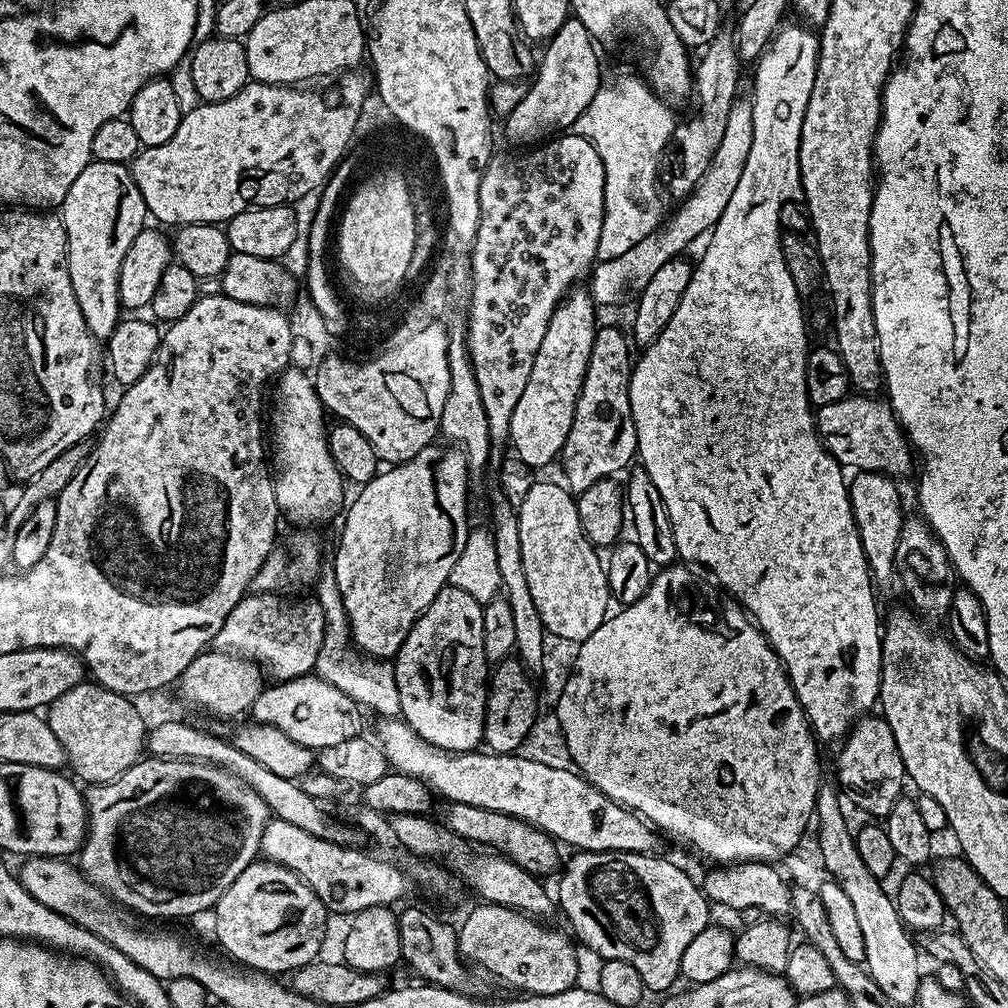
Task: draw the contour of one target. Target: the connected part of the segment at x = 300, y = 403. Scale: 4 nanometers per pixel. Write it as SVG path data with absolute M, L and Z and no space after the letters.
M289 366L280 373L275 381L276 405L270 408L270 448L276 451L274 456L274 483L276 485L276 506L296 524L316 524L319 520L328 520L336 512L340 503L345 503L343 492L346 489L345 481L340 475L340 467L328 449L326 435L326 409L320 403L316 386L311 375L308 376L300 368Z

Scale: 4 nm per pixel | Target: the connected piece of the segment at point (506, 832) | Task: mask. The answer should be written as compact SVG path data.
M452 804L449 809L446 827L453 836L459 836L461 841L473 840L476 844L500 845L499 849L503 855L531 872L532 875L541 878L547 878L552 871L555 873L561 867L562 859L560 860L559 852L561 849L558 847L557 841L547 836L542 830L530 826L525 820L465 804Z

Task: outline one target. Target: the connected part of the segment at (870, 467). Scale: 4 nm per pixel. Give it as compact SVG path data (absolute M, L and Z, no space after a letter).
M852 394L819 408L814 416L816 429L822 445L841 467L901 478L914 466L914 450L891 405L878 399L870 394Z

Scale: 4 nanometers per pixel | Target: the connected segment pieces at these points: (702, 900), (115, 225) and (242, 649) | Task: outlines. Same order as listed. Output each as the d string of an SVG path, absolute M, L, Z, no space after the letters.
M577 851L573 855L576 857L569 864L567 861L559 873L558 908L561 913L564 911L569 924L567 927L581 945L584 943L586 947L593 948L601 961L630 962L630 966L642 974L642 982L649 993L664 994L680 976L680 963L682 954L686 954L686 946L690 946L695 936L702 934L702 930L710 923L710 901L697 881L695 884L674 861L660 855L647 852Z
M93 160L88 164L86 170L82 170L78 178L74 178L74 186L70 186L66 194L62 205L62 219L68 239L70 282L74 286L74 298L78 298L78 310L82 310L82 318L86 318L86 326L97 341L107 341L108 336L114 334L122 319L118 294L118 274L122 258L126 258L130 242L138 238L138 234L146 227L146 221L149 219L148 207L134 182L129 165L101 160Z
M275 591L242 597L238 606L230 610L226 622L222 622L214 644L219 651L253 660L269 677L273 676L273 681L283 682L313 671L326 625L317 599L292 600L287 604L278 597Z

